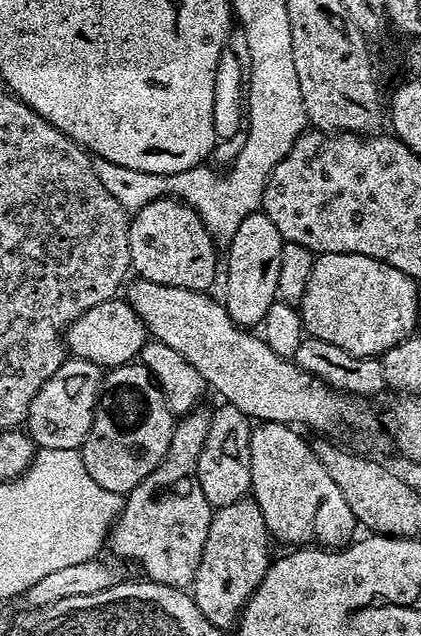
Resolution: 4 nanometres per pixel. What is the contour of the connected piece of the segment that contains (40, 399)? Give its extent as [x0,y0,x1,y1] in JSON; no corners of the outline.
[24,356,102,450]

